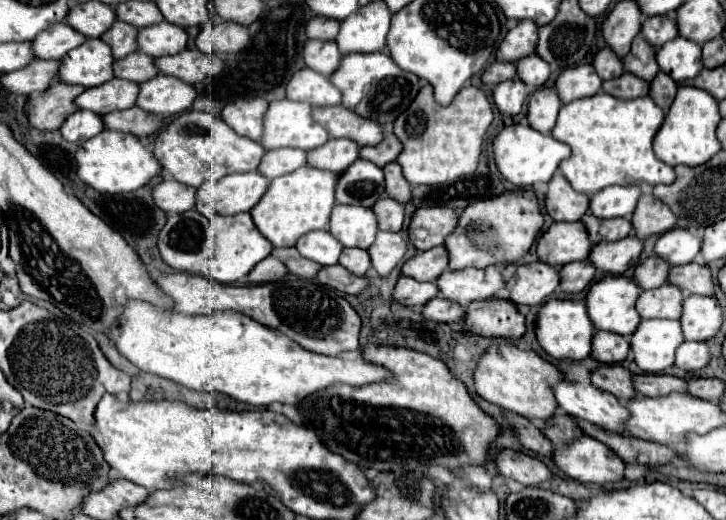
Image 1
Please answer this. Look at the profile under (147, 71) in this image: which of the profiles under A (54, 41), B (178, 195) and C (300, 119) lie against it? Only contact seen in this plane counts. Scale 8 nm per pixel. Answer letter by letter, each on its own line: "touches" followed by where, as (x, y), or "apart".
A: apart
B: apart
C: apart

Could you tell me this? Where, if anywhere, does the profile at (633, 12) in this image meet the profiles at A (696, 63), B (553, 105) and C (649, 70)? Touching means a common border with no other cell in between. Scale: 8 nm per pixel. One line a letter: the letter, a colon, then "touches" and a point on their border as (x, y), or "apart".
A: apart
B: apart
C: touches (631, 45)

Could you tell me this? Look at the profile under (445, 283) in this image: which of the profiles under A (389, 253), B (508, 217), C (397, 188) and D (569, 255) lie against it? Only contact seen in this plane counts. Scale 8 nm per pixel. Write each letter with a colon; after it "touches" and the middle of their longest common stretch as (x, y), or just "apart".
A: apart
B: touches (477, 267)
C: apart
D: apart

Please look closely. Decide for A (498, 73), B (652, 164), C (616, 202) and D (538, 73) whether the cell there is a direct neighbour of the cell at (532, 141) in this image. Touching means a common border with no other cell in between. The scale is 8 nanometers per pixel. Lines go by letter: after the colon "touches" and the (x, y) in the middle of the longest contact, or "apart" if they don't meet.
A: apart
B: touches (563, 142)
C: apart
D: apart

